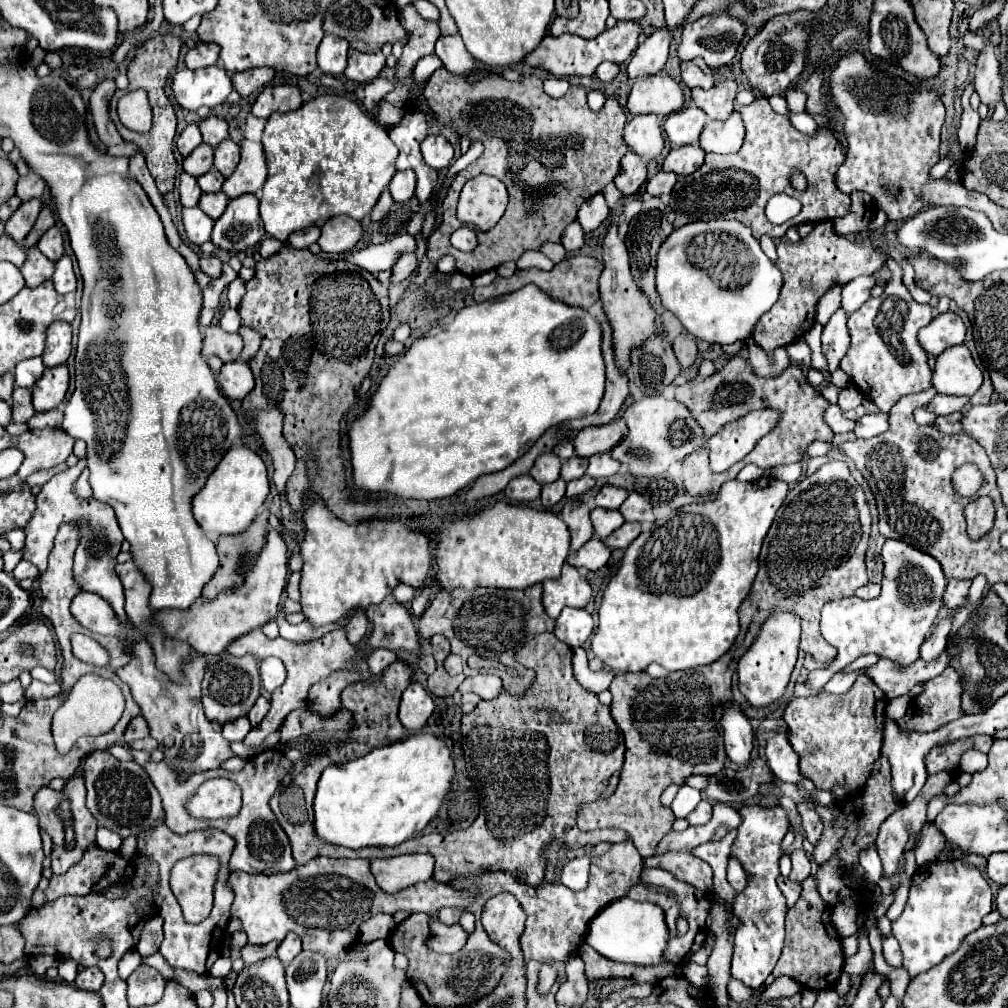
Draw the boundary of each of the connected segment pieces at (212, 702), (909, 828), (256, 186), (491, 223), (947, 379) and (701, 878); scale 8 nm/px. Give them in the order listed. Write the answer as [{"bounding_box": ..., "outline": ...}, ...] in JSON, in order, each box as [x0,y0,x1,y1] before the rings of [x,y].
[{"bounding_box":[202,654,260,724],"outline":[[[222,654],[218,660],[208,664],[206,676],[202,680],[202,704],[208,720],[226,724],[238,716],[246,716],[248,710],[258,700],[258,696],[260,696],[260,674],[258,674],[256,656],[248,654],[236,658],[230,654]]]},{"bounding_box":[876,772,956,876],"outline":[[[940,772],[940,774],[934,774],[926,780],[924,788],[920,790],[920,794],[908,802],[908,806],[902,806],[898,808],[890,818],[884,820],[884,824],[880,826],[880,834],[878,834],[878,840],[876,840],[876,848],[878,848],[878,854],[882,858],[882,864],[884,864],[884,876],[892,876],[896,870],[898,870],[898,860],[904,852],[904,846],[908,844],[908,838],[910,838],[910,832],[920,832],[924,822],[926,822],[926,806],[930,802],[930,798],[934,796],[942,796],[944,794],[944,788],[948,782],[952,782],[956,778],[956,774],[948,774],[948,772]]]},{"bounding_box":[222,140,266,198],"outline":[[[244,140],[242,144],[242,158],[222,184],[222,192],[228,198],[238,198],[240,194],[256,194],[262,190],[266,180],[266,162],[264,162],[264,150],[260,142]]]},{"bounding_box":[456,176,508,232],"outline":[[[476,176],[464,185],[457,205],[456,218],[466,226],[488,232],[498,224],[508,204],[506,186],[492,176]]]},{"bounding_box":[932,344,982,396],"outline":[[[964,344],[952,346],[936,358],[932,386],[940,394],[954,396],[972,396],[982,386],[982,372]]]},{"bounding_box":[644,852,712,890],"outline":[[[666,852],[644,859],[645,868],[662,868],[700,890],[712,890],[712,868],[690,852]]]}]

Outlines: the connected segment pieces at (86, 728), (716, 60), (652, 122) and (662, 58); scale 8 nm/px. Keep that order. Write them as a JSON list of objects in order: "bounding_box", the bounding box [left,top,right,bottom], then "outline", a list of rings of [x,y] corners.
[{"bounding_box":[52,674,124,754],"outline":[[[98,674],[82,676],[74,688],[70,690],[65,703],[54,713],[52,734],[60,754],[66,754],[80,736],[96,736],[98,732],[108,732],[124,712],[124,694],[122,690],[108,678]]]},{"bounding_box":[678,10,748,68],"outline":[[[718,10],[716,14],[706,14],[704,18],[696,18],[688,24],[684,24],[684,28],[682,28],[678,56],[680,56],[680,60],[702,58],[702,60],[706,60],[706,64],[710,68],[728,66],[736,56],[742,36],[746,34],[746,28],[748,26],[744,26],[744,22],[740,22],[740,18],[732,18],[730,14],[724,14],[722,10]]]},{"bounding_box":[624,114,664,160],"outline":[[[654,114],[634,116],[624,128],[624,144],[640,158],[654,160],[664,148],[664,138],[658,118]]]},{"bounding_box":[626,30,672,78],"outline":[[[656,30],[646,38],[644,44],[632,54],[630,62],[626,64],[628,78],[640,78],[650,74],[662,74],[664,64],[668,60],[668,46],[672,40],[672,32]]]}]

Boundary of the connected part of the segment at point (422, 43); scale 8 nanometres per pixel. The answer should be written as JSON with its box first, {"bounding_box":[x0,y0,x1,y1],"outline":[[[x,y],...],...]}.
{"bounding_box":[394,4,440,82],"outline":[[[410,4],[398,10],[398,18],[400,18],[400,24],[404,24],[404,30],[408,30],[408,42],[400,56],[398,68],[394,72],[394,80],[404,82],[404,78],[412,74],[416,62],[422,56],[428,56],[434,52],[434,44],[436,44],[436,38],[440,36],[440,28],[436,22],[424,20]]]}

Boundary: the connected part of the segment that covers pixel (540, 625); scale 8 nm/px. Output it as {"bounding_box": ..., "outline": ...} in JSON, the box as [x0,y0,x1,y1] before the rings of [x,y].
{"bounding_box":[418,584,554,666],"outline":[[[542,584],[526,590],[438,590],[430,606],[424,610],[418,630],[422,638],[430,640],[434,634],[444,634],[452,644],[452,654],[468,660],[472,654],[500,662],[504,666],[516,664],[516,652],[524,642],[540,632],[552,632],[554,620],[544,612],[542,606]]]}

